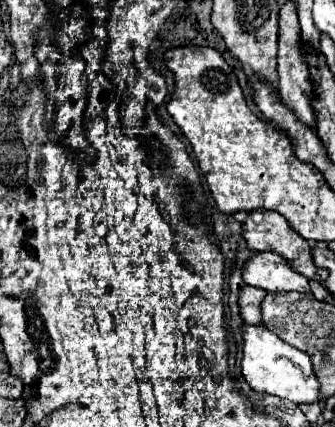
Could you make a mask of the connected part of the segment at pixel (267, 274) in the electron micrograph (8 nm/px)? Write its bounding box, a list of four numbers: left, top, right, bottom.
[242,252,310,292]

